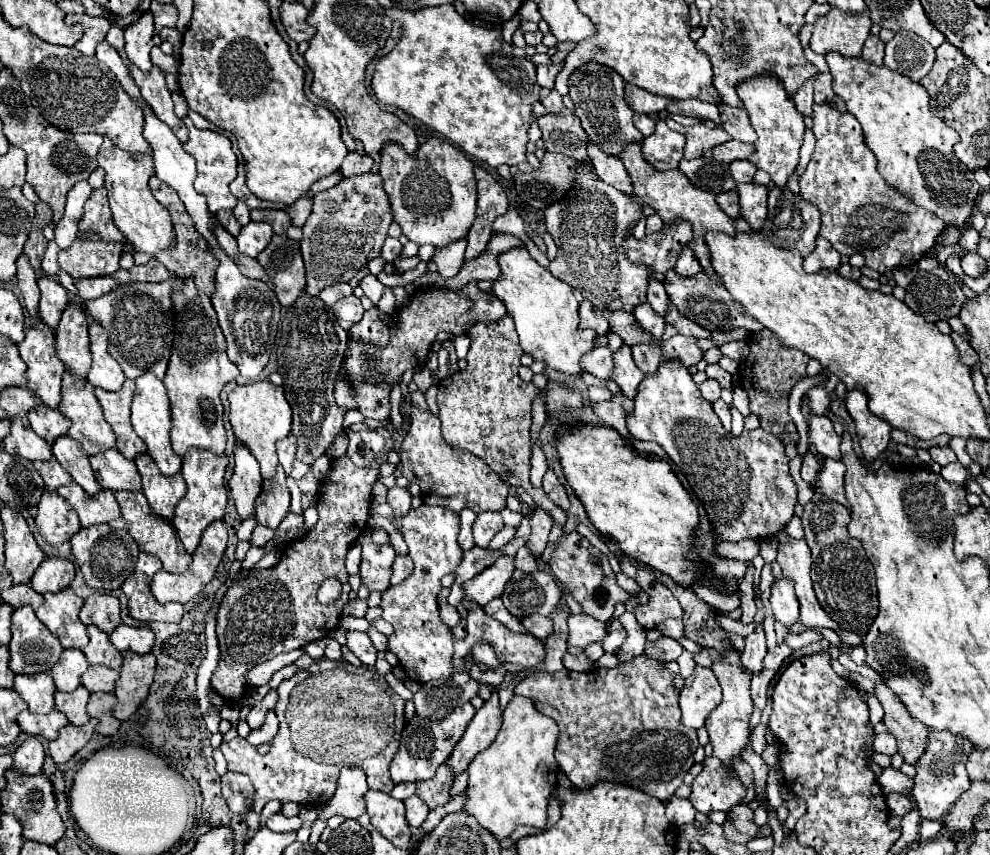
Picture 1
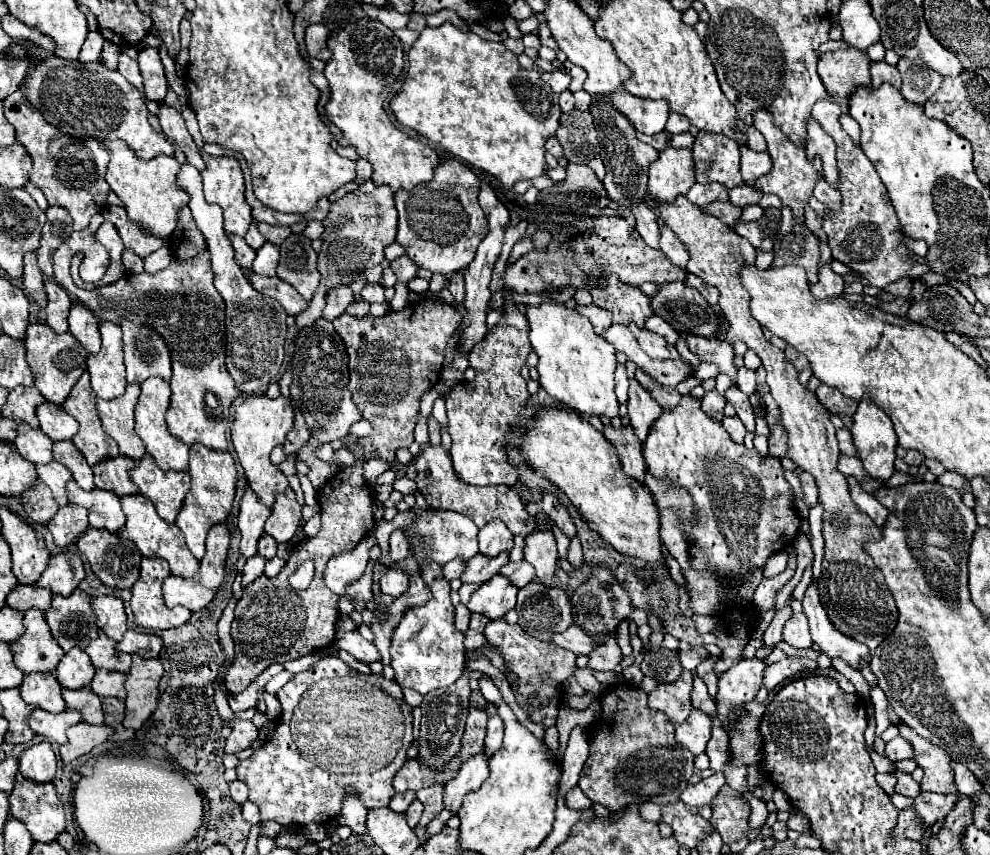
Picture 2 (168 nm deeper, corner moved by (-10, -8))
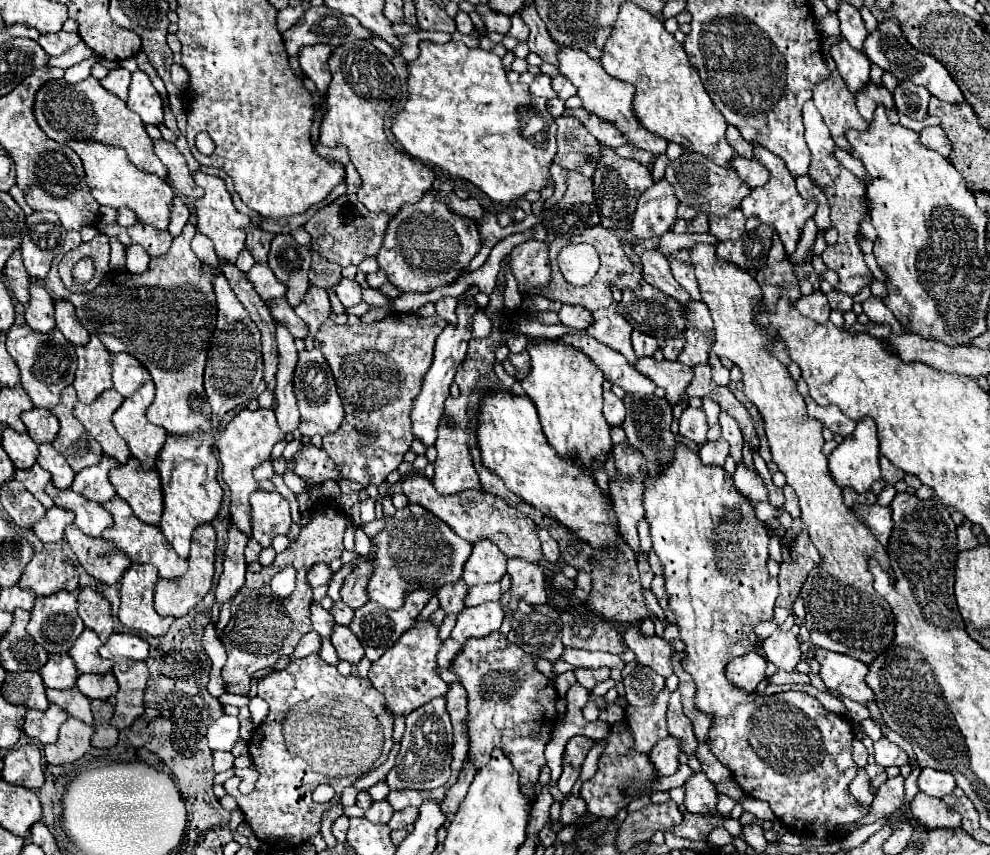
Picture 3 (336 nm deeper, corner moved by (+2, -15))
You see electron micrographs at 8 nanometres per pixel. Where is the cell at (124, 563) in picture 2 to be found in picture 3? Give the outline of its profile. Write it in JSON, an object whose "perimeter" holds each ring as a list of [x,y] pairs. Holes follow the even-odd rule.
{"perimeter":[[[75,526],[65,528],[65,542],[75,552],[85,572],[101,584],[117,584],[123,572],[131,566],[129,556],[121,552],[113,542],[107,542],[103,538],[91,538]]]}

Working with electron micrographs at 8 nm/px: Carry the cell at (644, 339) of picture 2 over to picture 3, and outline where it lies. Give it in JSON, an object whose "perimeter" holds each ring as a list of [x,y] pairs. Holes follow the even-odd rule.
{"perimeter":[[[641,356],[635,362],[635,370],[639,370],[641,374],[645,374],[647,378],[651,378],[657,386],[665,388],[665,398],[671,404],[677,404],[681,400],[681,394],[685,392],[687,384],[693,378],[693,372],[689,366],[679,364],[677,360],[663,360],[657,362],[653,356]]]}

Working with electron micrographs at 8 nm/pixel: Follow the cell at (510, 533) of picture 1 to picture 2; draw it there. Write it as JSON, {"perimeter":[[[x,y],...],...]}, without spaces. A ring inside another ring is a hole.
{"perimeter":[[[501,553],[501,557],[485,557],[485,555],[477,555],[473,559],[469,559],[465,563],[465,571],[461,573],[461,583],[487,583],[499,569],[501,565],[505,565],[509,561],[507,553]]]}

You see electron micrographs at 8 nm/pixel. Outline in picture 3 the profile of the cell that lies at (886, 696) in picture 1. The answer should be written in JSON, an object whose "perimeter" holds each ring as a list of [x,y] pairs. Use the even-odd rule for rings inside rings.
{"perimeter":[[[919,792],[911,802],[913,818],[919,820],[929,830],[935,828],[959,828],[961,816],[957,810],[947,808],[947,804],[939,798],[925,796],[925,792]]]}

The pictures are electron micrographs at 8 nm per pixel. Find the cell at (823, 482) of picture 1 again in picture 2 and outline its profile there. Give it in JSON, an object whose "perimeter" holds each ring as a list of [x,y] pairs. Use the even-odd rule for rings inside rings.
{"perimeter":[[[849,477],[847,481],[849,481],[851,497],[853,497],[853,501],[857,503],[857,507],[859,507],[863,513],[867,513],[867,515],[875,521],[877,527],[883,527],[885,521],[887,521],[887,515],[889,515],[887,507],[883,507],[875,497],[871,497],[869,493],[865,493],[865,491],[861,489],[861,485],[859,485],[857,481],[853,481],[853,477]]]}

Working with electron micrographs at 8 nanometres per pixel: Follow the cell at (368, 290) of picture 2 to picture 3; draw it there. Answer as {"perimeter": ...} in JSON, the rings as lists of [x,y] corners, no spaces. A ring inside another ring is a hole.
{"perimeter":[[[343,278],[337,286],[335,286],[335,294],[339,296],[339,300],[341,300],[341,304],[345,306],[345,308],[351,308],[351,306],[355,306],[355,304],[359,304],[361,300],[363,300],[363,288],[359,286],[359,282],[355,282],[355,280],[347,280],[347,278]]]}

